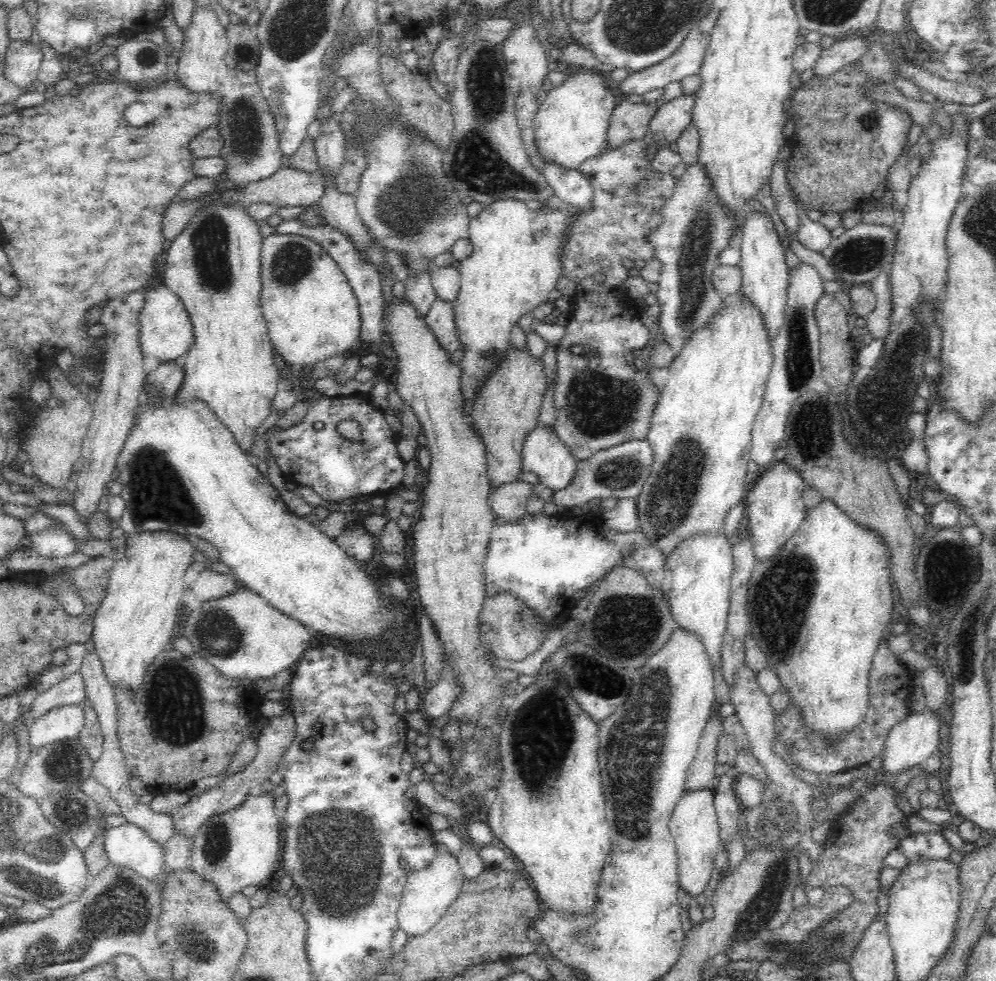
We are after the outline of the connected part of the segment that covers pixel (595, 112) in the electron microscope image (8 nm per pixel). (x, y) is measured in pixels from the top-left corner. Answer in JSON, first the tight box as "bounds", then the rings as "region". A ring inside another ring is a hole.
{"bounds":[534,70,620,169],"region":[[[577,70],[564,84],[546,92],[534,122],[537,152],[544,164],[578,169],[588,159],[606,152],[609,123],[620,99],[612,83],[599,71]]]}

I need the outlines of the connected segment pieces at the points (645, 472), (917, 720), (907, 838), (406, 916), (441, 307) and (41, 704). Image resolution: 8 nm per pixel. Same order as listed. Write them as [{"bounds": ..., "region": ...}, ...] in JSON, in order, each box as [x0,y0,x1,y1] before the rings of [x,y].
[{"bounds":[547,439,654,513],"region":[[[646,439],[628,440],[608,449],[600,449],[600,452],[596,452],[588,460],[578,461],[578,474],[574,476],[574,482],[566,490],[554,491],[552,502],[547,508],[560,513],[583,510],[585,505],[594,499],[637,498],[650,475],[653,461],[654,454]]]},{"bounds":[880,709,940,780],"region":[[[926,709],[923,713],[908,715],[902,722],[890,730],[890,735],[885,741],[885,750],[882,752],[883,767],[880,772],[884,779],[890,780],[901,771],[914,766],[924,766],[926,759],[938,748],[940,740],[940,720],[936,713]]]},{"bounds":[886,820,952,867],"region":[[[904,820],[904,830],[902,830],[902,836],[897,836],[897,834],[895,834],[895,832],[893,832],[893,828],[891,828],[891,826],[890,826],[890,828],[886,828],[886,833],[888,833],[888,836],[890,836],[890,837],[892,835],[896,835],[896,838],[898,839],[898,842],[897,842],[897,846],[895,848],[896,848],[896,850],[898,850],[902,854],[904,854],[904,856],[908,860],[908,863],[907,863],[906,867],[908,865],[911,865],[912,863],[915,863],[916,861],[919,861],[920,859],[934,859],[934,860],[941,860],[941,861],[949,860],[950,855],[952,853],[952,847],[950,846],[950,843],[948,843],[948,841],[946,840],[946,837],[944,837],[944,834],[942,834],[942,832],[940,832],[940,831],[927,831],[927,832],[916,832],[916,833],[914,833],[914,831],[912,831],[910,829],[910,826],[908,825],[907,820]]]},{"bounds":[397,845,465,938],"region":[[[436,845],[436,856],[425,869],[409,874],[403,890],[400,906],[397,912],[399,929],[406,932],[408,938],[420,938],[428,934],[437,922],[446,914],[462,890],[465,876],[460,870],[457,857],[452,856],[444,846]]]},{"bounds":[424,299,460,354],"region":[[[436,299],[428,314],[424,317],[426,327],[432,336],[436,337],[438,347],[442,347],[448,354],[460,349],[456,329],[454,328],[454,307],[449,302]]]},{"bounds":[20,672,85,731],"region":[[[78,672],[59,682],[50,690],[38,693],[28,710],[21,710],[20,726],[26,727],[28,731],[32,728],[32,724],[41,719],[49,710],[59,706],[82,704],[85,700],[84,690],[84,679]]]}]

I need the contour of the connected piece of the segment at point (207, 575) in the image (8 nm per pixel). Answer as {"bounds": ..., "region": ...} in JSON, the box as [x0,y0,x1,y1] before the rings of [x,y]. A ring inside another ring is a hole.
{"bounds":[192,569,240,601],"region":[[[204,569],[192,584],[192,596],[202,601],[226,598],[240,590],[240,582],[234,576]]]}

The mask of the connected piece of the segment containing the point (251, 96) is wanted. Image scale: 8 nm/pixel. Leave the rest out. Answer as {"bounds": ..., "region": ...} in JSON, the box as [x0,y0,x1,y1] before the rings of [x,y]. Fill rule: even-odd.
{"bounds":[174,8,282,188],"region":[[[195,8],[192,22],[183,36],[181,57],[174,72],[180,85],[190,93],[210,93],[219,100],[219,121],[215,127],[222,139],[218,157],[226,163],[222,176],[226,178],[226,188],[240,188],[272,176],[282,168],[282,151],[275,117],[262,94],[257,77],[245,74],[240,68],[226,65],[223,56],[229,48],[227,33],[212,10]]]}

